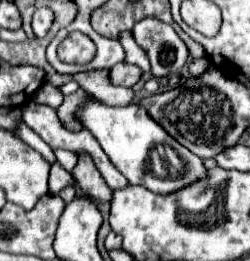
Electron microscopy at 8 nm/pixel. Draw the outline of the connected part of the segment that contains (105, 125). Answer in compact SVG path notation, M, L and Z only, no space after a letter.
M89 98L77 108L75 118L97 138L109 160L129 180L129 184L145 186L157 194L171 194L199 178L205 178L207 168L201 158L169 136L139 104L107 106L97 98Z

